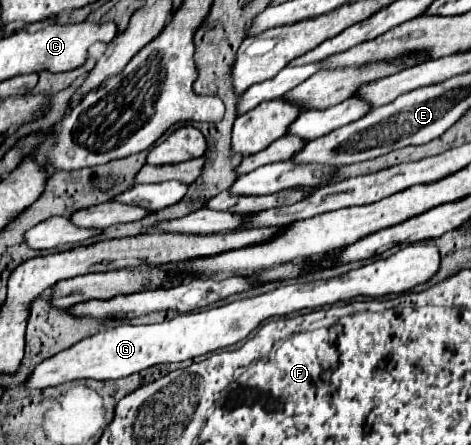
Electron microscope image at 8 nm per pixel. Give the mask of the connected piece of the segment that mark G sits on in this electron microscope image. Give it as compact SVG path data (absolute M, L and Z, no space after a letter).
M412 243L402 247L398 253L384 261L368 263L360 269L348 271L340 277L328 281L310 281L310 283L286 283L278 285L274 291L256 295L242 301L232 301L222 307L210 307L194 313L182 313L170 321L158 325L118 325L104 329L92 337L82 339L74 347L42 361L36 371L26 381L26 389L44 389L76 379L122 379L142 369L160 363L174 363L194 359L224 347L230 347L248 337L264 319L276 315L288 315L300 309L316 309L334 305L338 301L348 301L358 295L364 297L382 297L390 293L406 293L416 285L432 279L440 269L440 251L430 243Z

